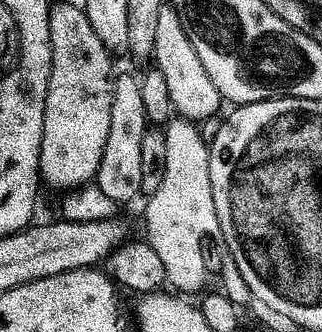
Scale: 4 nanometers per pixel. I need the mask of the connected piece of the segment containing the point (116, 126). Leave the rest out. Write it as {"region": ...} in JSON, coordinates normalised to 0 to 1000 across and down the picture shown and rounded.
{"region":[[[379,220],[351,235],[354,295],[348,298],[348,370],[335,404],[332,452],[323,455],[298,554],[357,611],[404,605],[441,581],[444,548],[444,428],[460,392],[453,370],[453,292],[441,256],[404,220]]]}

